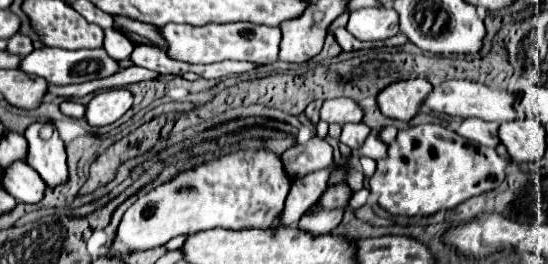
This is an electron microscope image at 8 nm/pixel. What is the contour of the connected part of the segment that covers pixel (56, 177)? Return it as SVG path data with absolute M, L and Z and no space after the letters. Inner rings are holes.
M35 122L25 130L25 138L29 144L27 164L39 172L39 176L45 180L47 186L55 188L69 180L65 142L61 140L57 130L53 132L51 138L41 138L39 136L41 128L43 124Z

